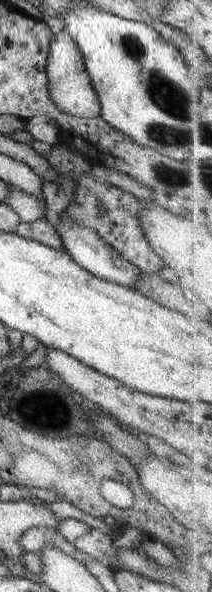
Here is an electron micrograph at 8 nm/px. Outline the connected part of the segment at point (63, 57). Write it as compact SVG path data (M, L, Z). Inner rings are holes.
M63 30L50 41L45 74L48 80L47 91L49 97L60 112L78 118L96 118L99 116L99 102L93 91L90 78L85 72L81 52Z

